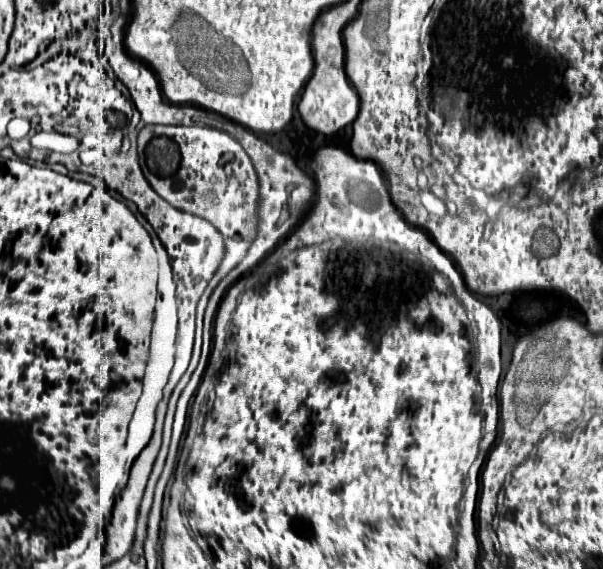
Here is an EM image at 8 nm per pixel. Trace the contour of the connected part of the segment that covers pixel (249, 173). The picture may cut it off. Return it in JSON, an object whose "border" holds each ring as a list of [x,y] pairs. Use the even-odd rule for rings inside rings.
{"border":[[[147,125],[139,139],[145,141],[143,145],[149,145],[155,137],[167,137],[173,139],[179,145],[181,151],[181,165],[175,175],[171,177],[157,177],[149,173],[147,165],[143,165],[145,177],[149,185],[165,199],[169,205],[183,209],[191,215],[207,219],[215,229],[221,233],[225,241],[225,257],[213,275],[211,283],[207,285],[197,311],[201,313],[207,305],[209,295],[217,287],[217,283],[245,257],[247,249],[251,247],[255,239],[255,225],[257,225],[257,207],[259,207],[259,183],[257,173],[251,165],[249,155],[243,151],[243,147],[231,139],[225,131],[211,129],[211,127],[165,127],[165,125]]]}

